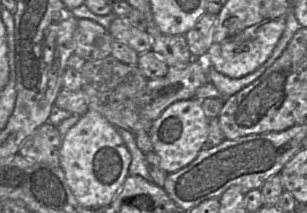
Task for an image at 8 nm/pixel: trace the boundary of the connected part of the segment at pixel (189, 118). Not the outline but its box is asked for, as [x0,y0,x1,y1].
[148,98,209,174]

